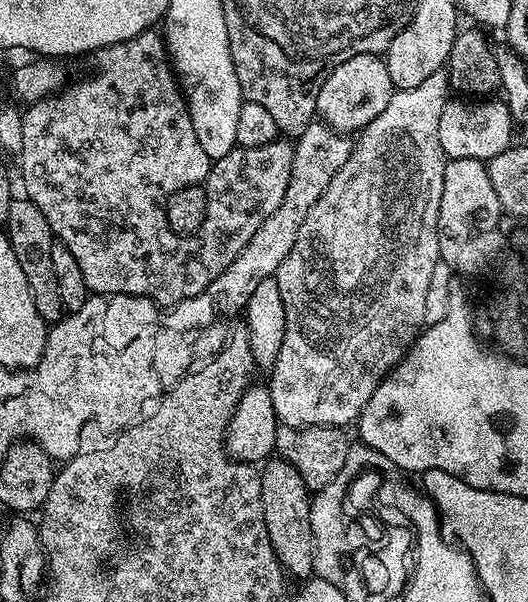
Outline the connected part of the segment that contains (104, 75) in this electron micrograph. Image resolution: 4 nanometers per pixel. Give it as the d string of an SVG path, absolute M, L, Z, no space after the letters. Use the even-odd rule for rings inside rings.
M155 29L144 30L130 40L122 40L113 46L107 46L95 51L96 66L100 71L93 78L84 78L81 82L68 84L62 90L49 97L43 97L39 102L31 103L23 111L22 120L22 152L18 155L20 162L20 178L24 181L23 193L46 216L46 224L50 224L53 239L59 240L63 246L70 248L74 260L78 260L78 268L82 268L82 280L86 280L89 291L96 296L111 296L114 294L133 294L139 298L150 298L157 304L175 304L185 302L188 298L198 296L219 274L224 274L226 268L250 244L250 236L278 212L278 204L282 204L282 196L286 196L283 183L290 180L290 168L294 164L293 143L288 140L277 140L270 144L262 144L262 148L246 148L237 146L226 152L226 156L215 159L208 157L202 144L195 135L193 121L190 120L187 99L184 97L181 85L170 65L168 47L164 45L163 37ZM203 185L206 192L206 220L196 234L176 234L166 220L165 206L168 198L182 188Z

